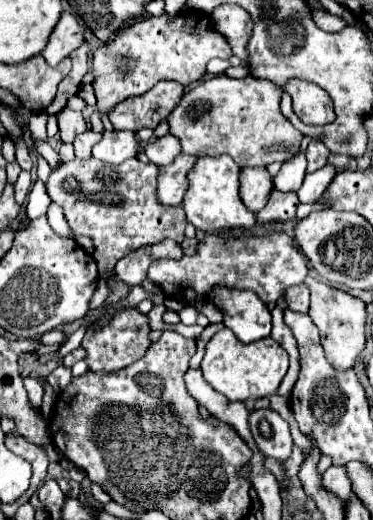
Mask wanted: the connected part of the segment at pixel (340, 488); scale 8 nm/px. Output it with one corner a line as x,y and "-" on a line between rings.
331,466
325,474
323,474
323,480
321,480
321,486
323,490
331,492
335,498
339,498
341,502
345,502
347,498
351,498
351,482
345,474
343,468
339,466

